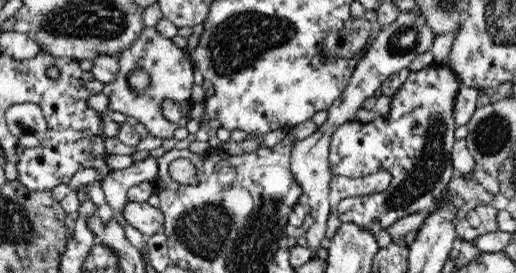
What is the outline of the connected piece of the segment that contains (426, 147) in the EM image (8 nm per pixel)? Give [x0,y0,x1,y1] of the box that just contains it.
[328,64,461,236]

